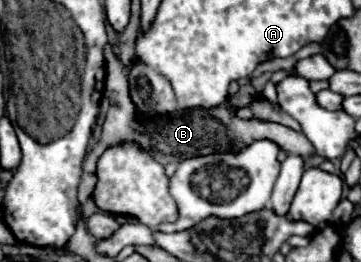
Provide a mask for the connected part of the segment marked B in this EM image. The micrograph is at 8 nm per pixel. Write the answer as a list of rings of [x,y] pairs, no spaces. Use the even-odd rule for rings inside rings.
[[[106,44],[106,48],[104,48],[104,60],[106,60],[104,96],[110,100],[110,110],[108,110],[106,122],[102,126],[102,138],[100,138],[102,146],[94,146],[94,150],[84,160],[84,176],[82,176],[82,184],[80,184],[80,192],[78,192],[80,202],[84,202],[86,198],[92,196],[94,184],[98,182],[98,178],[96,178],[98,156],[102,156],[102,152],[106,152],[106,148],[124,144],[126,140],[138,144],[146,154],[150,154],[160,164],[180,162],[180,160],[190,158],[190,156],[212,154],[212,152],[226,152],[226,150],[234,152],[234,150],[244,148],[246,144],[250,144],[254,140],[260,140],[260,138],[274,140],[276,144],[280,144],[282,150],[288,150],[290,154],[300,154],[300,156],[314,154],[314,146],[306,140],[306,136],[300,134],[300,132],[294,132],[292,128],[286,128],[286,126],[282,126],[278,122],[268,122],[268,120],[258,120],[258,118],[242,120],[242,118],[236,116],[238,106],[252,106],[252,102],[258,98],[258,92],[254,90],[252,84],[242,86],[238,90],[238,94],[230,96],[222,106],[210,108],[210,110],[200,110],[202,116],[188,114],[188,112],[186,114],[178,114],[176,112],[176,114],[150,116],[150,118],[146,118],[146,124],[142,124],[140,118],[138,118],[138,110],[134,108],[134,102],[130,100],[128,76],[124,74],[122,64],[120,64],[118,56],[112,52],[110,44]],[[210,126],[222,126],[222,128],[210,128]]]

